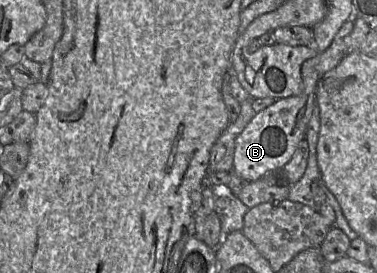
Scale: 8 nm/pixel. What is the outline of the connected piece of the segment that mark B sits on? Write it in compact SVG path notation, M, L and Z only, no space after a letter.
M320 53L303 62L301 76L303 91L296 96L277 99L272 105L256 113L235 139L232 172L247 182L261 179L267 172L282 169L292 158L306 130L315 104L319 80L317 65Z

